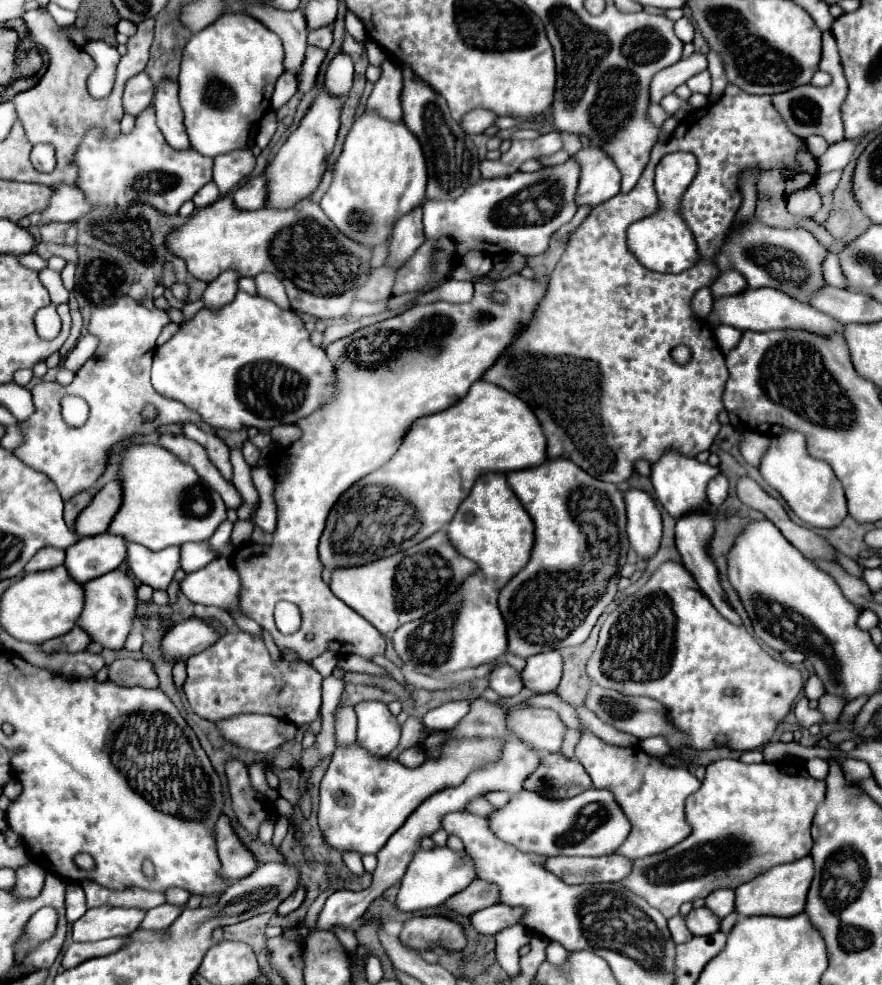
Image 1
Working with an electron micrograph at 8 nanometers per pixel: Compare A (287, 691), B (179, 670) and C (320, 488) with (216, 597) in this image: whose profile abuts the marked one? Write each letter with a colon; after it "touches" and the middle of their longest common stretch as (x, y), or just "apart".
A: touches (250, 634)
B: apart
C: touches (242, 613)

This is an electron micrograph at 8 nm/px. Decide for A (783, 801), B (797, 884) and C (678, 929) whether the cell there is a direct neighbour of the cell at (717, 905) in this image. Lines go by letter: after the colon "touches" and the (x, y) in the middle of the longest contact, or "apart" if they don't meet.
A: touches (719, 890)
B: touches (734, 900)
C: apart

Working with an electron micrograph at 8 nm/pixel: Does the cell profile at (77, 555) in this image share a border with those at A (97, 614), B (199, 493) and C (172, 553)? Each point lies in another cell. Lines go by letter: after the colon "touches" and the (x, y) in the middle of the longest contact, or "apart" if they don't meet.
A: touches (100, 575)
B: touches (117, 535)
C: touches (126, 550)

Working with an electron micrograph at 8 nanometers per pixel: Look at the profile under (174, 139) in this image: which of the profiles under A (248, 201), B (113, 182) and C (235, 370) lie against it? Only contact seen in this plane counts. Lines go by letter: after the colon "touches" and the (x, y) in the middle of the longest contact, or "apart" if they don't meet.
A: apart
B: touches (163, 134)
C: apart

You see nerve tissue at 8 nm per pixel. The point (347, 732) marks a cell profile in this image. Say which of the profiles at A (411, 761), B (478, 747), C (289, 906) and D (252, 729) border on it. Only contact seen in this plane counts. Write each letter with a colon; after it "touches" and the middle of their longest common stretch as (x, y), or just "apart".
A: apart
B: touches (346, 745)
C: apart
D: apart

